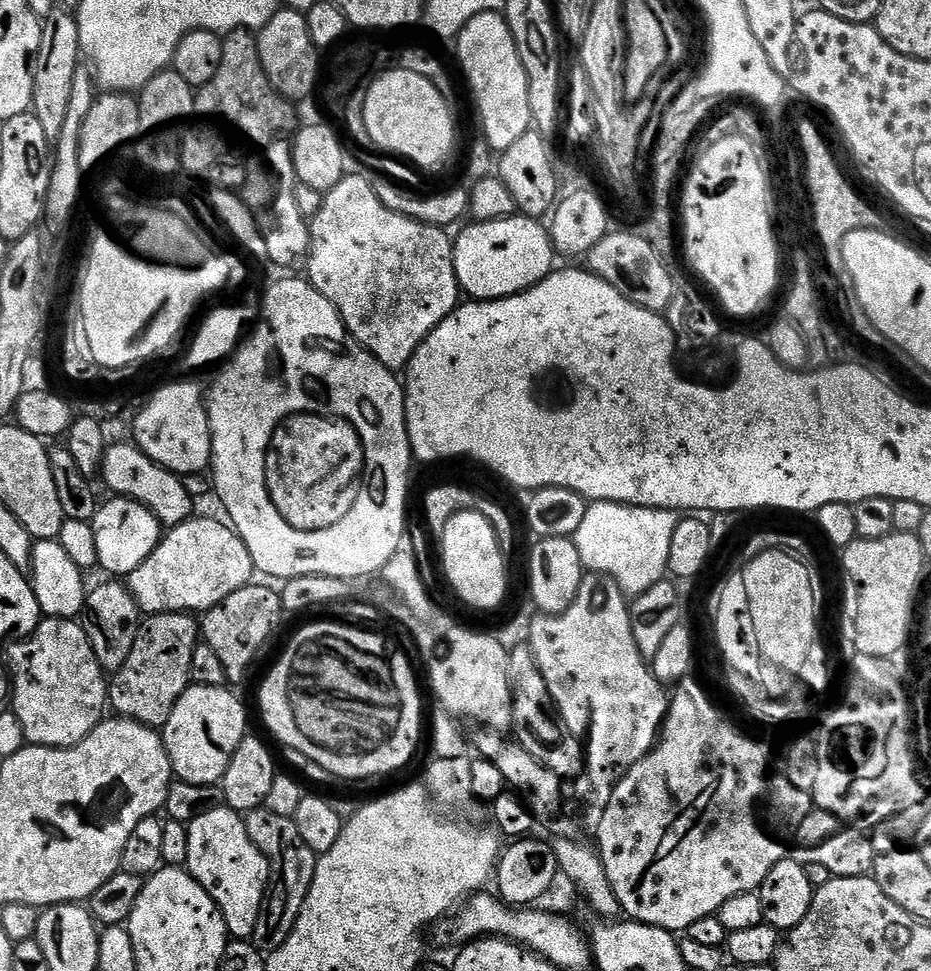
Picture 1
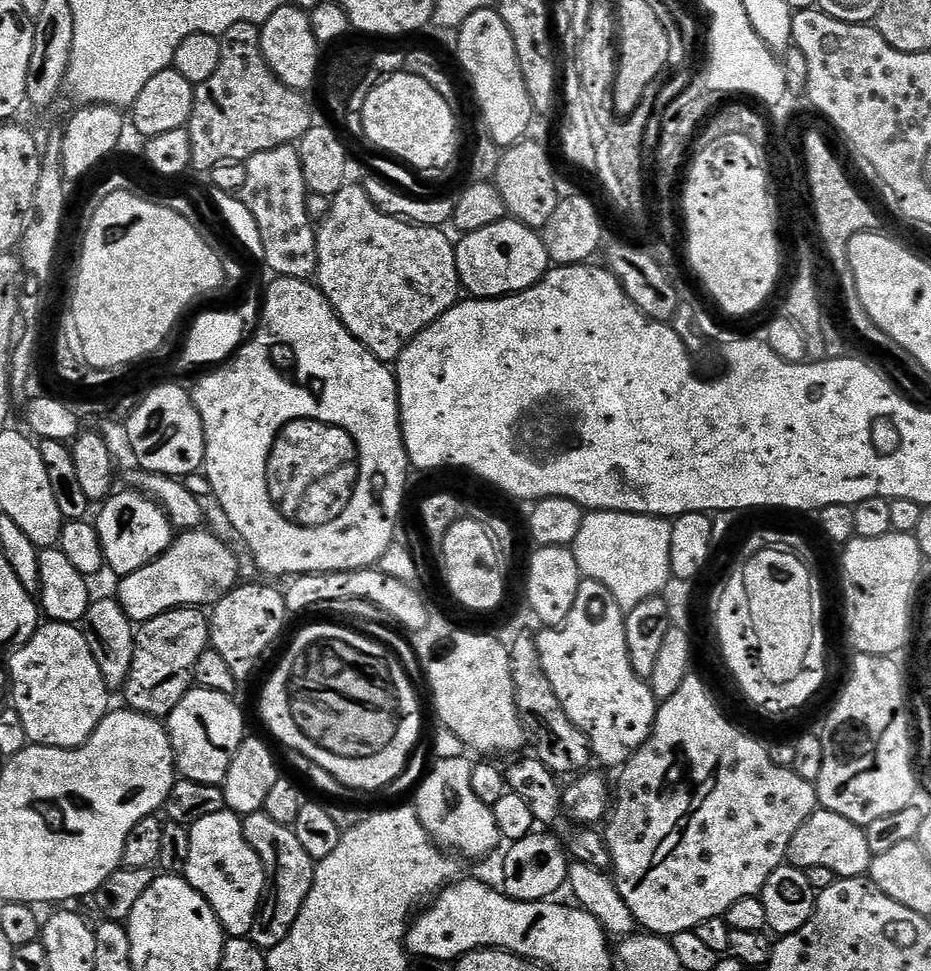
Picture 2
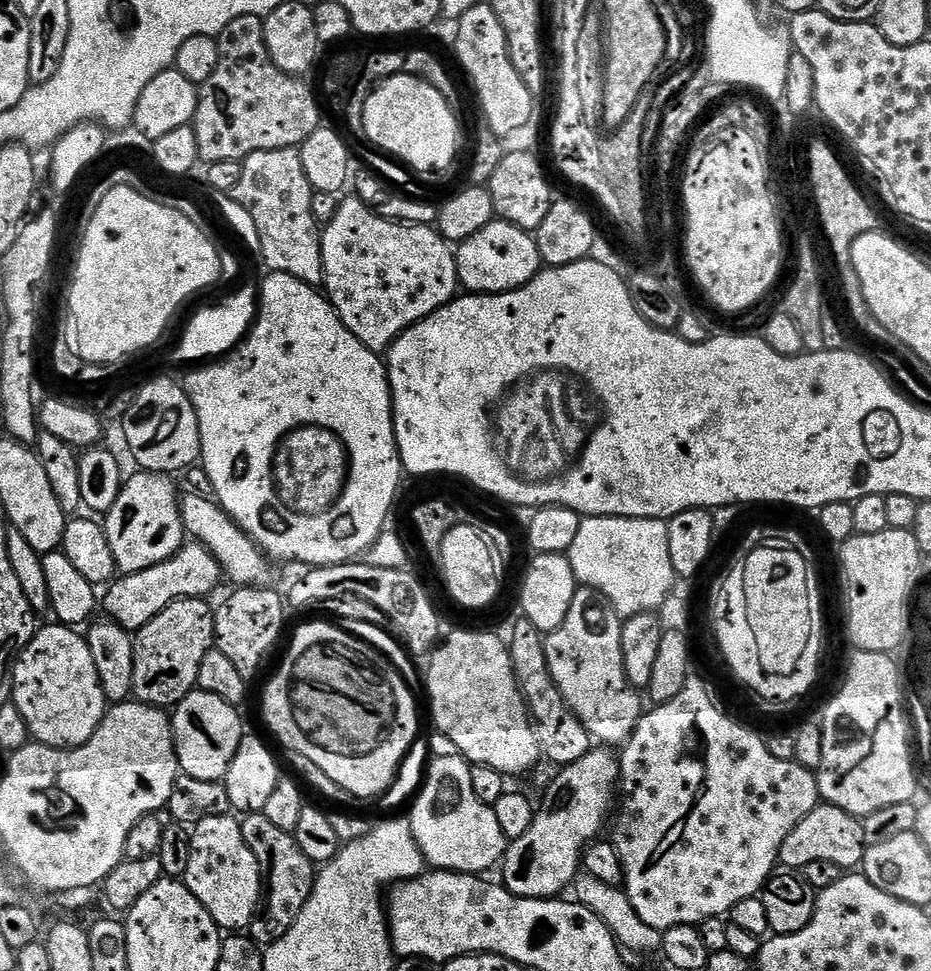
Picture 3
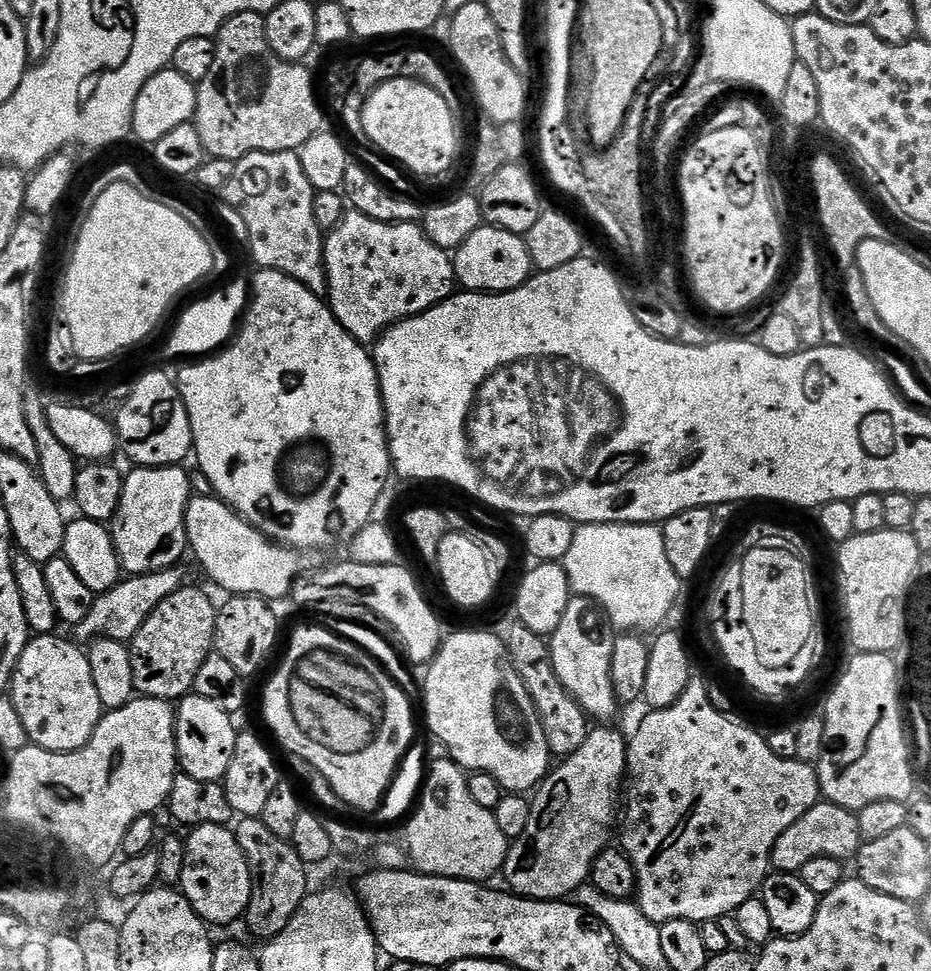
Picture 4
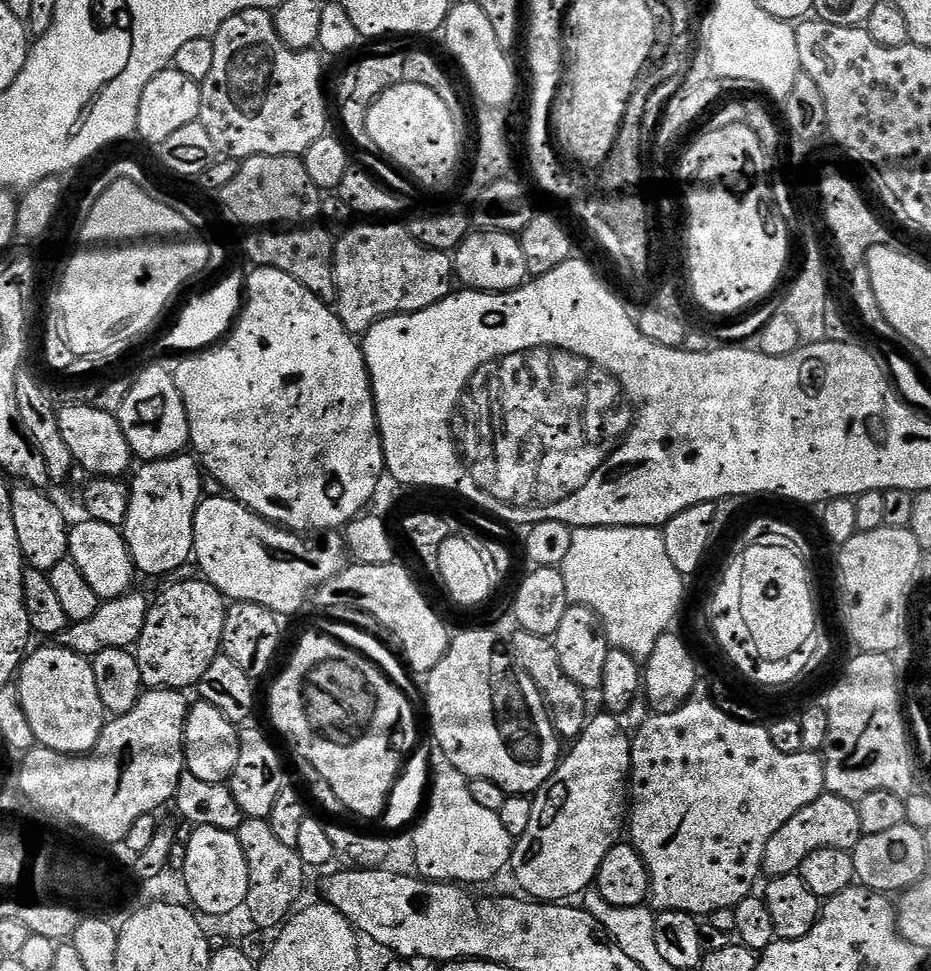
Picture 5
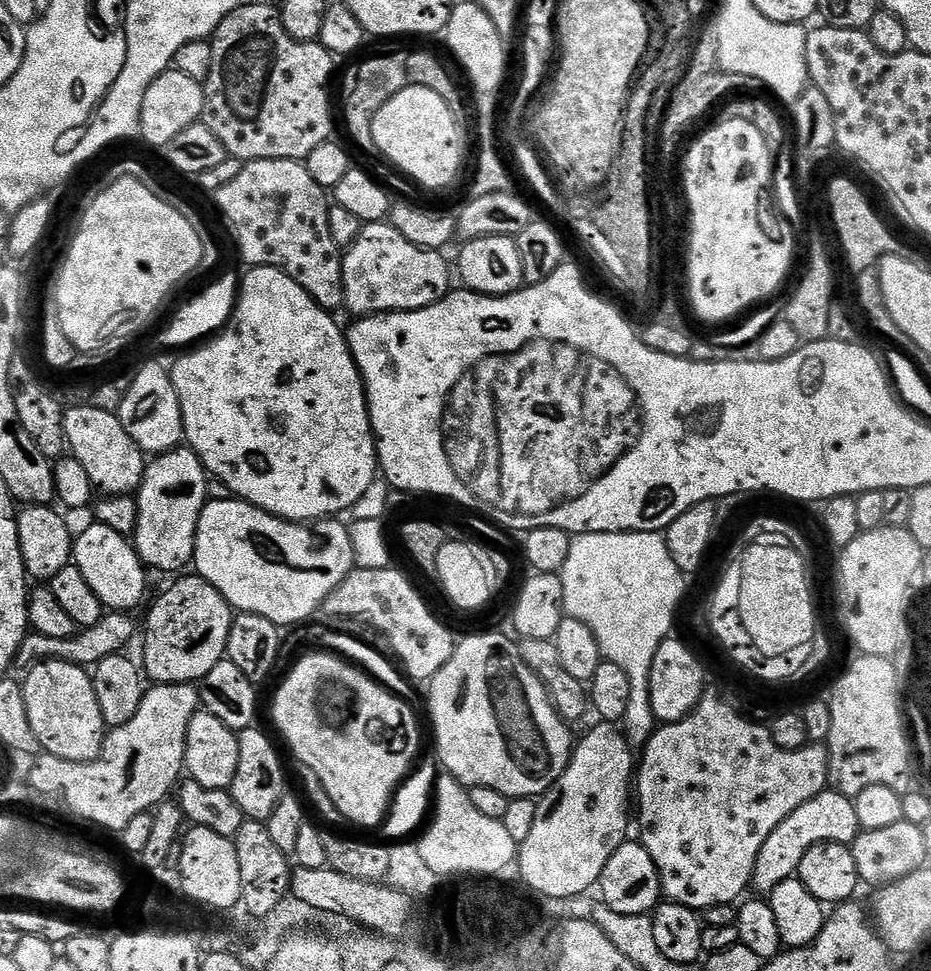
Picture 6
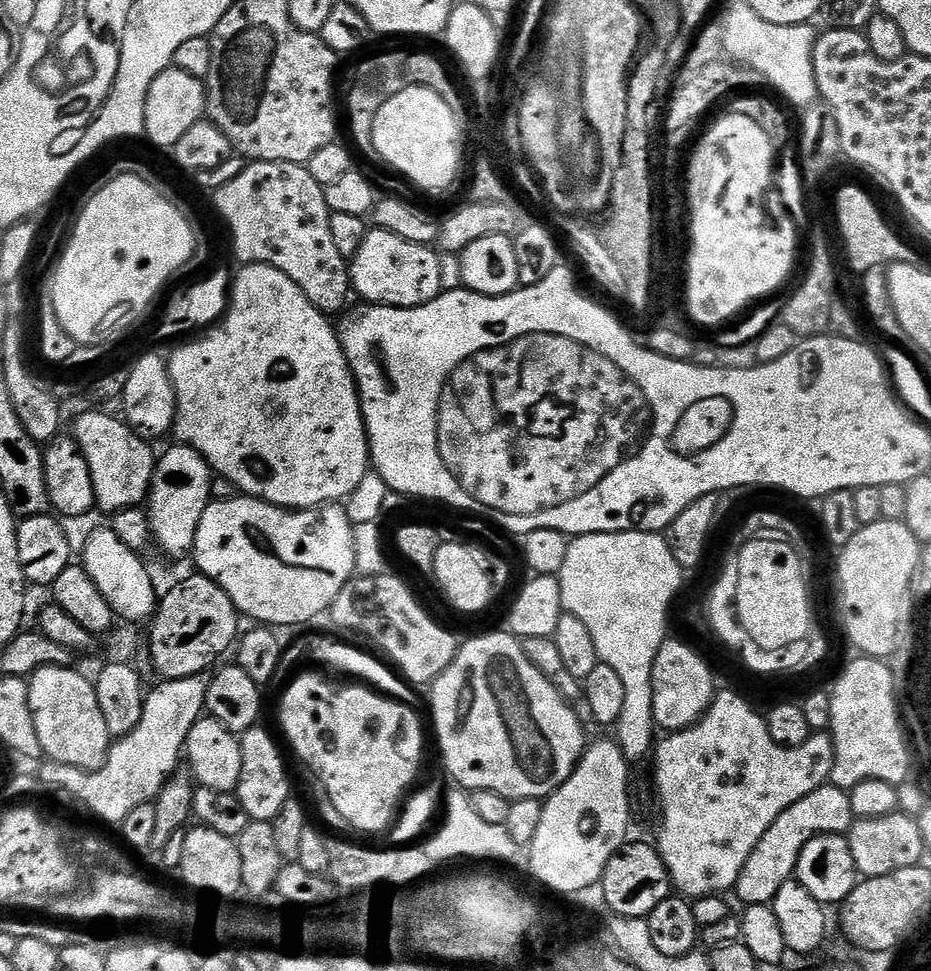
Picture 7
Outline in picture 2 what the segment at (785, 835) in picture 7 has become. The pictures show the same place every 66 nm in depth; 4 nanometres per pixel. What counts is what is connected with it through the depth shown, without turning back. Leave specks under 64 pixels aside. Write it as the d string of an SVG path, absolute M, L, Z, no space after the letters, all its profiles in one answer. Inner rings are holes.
M820 808L812 812L810 818L806 818L802 826L798 826L798 834L790 838L786 860L796 868L805 870L810 866L826 866L826 870L834 870L836 877L844 879L845 876L852 880L855 876L868 876L872 858L873 854L861 825L850 822L850 818L842 818L842 814Z

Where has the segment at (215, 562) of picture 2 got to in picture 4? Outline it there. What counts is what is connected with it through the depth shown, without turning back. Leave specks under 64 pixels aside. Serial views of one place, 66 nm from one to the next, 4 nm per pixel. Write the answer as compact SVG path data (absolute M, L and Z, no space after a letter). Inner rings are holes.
M177 566L161 572L151 572L145 576L128 576L110 590L99 593L95 597L90 614L86 614L86 618L82 618L82 622L75 625L75 639L80 642L95 642L101 638L131 642L146 622L146 618L150 618L152 611L163 600L170 598L170 594L185 587L186 580L182 569L183 567Z

